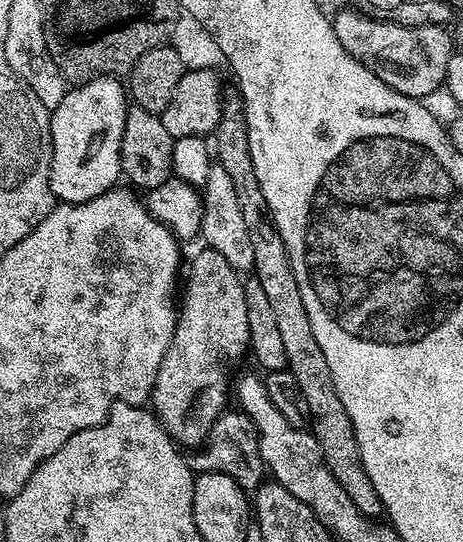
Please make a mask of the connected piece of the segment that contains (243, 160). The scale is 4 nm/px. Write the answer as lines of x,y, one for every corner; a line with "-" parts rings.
230,88
222,93
221,118
211,142
215,147
216,161
227,168
231,181
235,183
239,208
242,209
243,220
247,224
247,236
251,240
251,249
255,252
251,274
259,280
259,285
269,299
287,351
287,368
299,383
299,389
307,399
307,408
311,408
308,429
319,444
319,452
323,452
323,460
331,476
339,480
343,492
347,492
347,497
351,499
351,504
359,508
364,518
380,519
383,507
375,492
375,484
371,484
371,476
367,476
367,468
363,468
363,456
359,452
359,440
355,436
351,416
347,416
347,408
343,408
343,400
339,400
327,356
323,356
323,348
319,348
319,340
315,340
315,331
311,328
307,307
303,304
303,292
299,292
285,241
277,230
277,225
273,223
273,213
267,204
267,196
263,196
263,188
259,188
259,176
255,176
255,164
251,160
251,144
245,123
245,102
241,98
240,90

